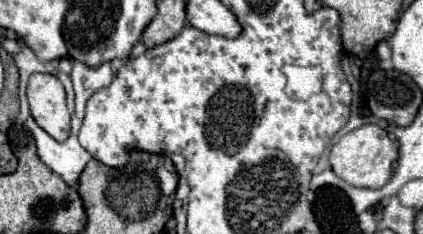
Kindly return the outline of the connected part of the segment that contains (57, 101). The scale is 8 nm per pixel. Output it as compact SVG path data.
M33 74L27 86L27 100L35 122L57 142L69 138L71 114L65 104L65 88L53 74Z

